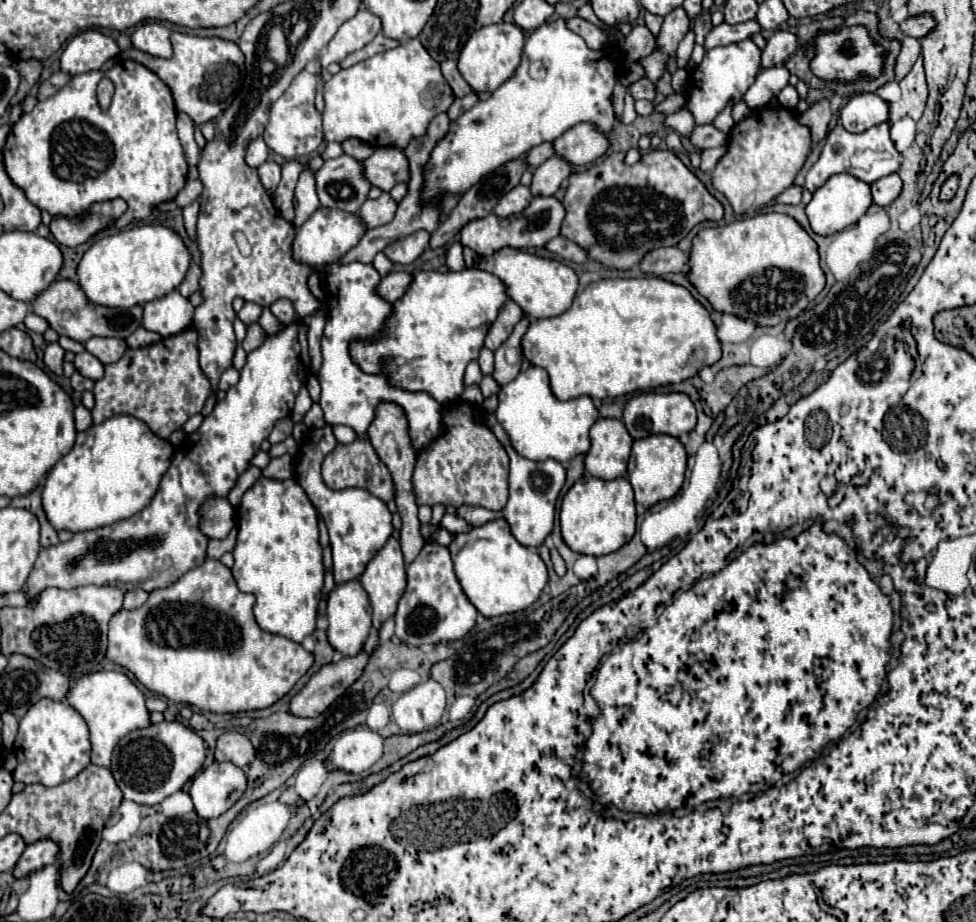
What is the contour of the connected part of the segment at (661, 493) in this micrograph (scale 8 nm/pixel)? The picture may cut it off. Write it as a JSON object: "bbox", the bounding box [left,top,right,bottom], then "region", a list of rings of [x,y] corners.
{"bbox":[628,434,686,508],"region":[[[650,434],[632,444],[632,454],[628,460],[628,482],[634,488],[634,498],[638,504],[650,508],[656,502],[672,498],[682,482],[686,472],[686,450],[682,442],[668,434]]]}

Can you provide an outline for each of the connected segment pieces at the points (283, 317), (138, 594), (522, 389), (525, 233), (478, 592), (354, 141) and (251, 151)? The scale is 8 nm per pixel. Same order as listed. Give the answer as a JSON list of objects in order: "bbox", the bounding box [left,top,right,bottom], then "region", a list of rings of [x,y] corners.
[{"bbox":[270,298,296,326],"region":[[[286,298],[282,300],[276,300],[272,306],[270,306],[272,314],[276,316],[276,320],[282,324],[282,326],[288,326],[290,322],[296,320],[296,312],[294,312],[294,304]]]},{"bbox":[124,588,148,610],"region":[[[136,588],[136,590],[130,590],[124,594],[124,608],[126,610],[134,610],[138,606],[142,606],[148,598],[148,592],[142,590],[142,588]]]},{"bbox":[496,366,598,464],"region":[[[530,366],[520,372],[512,382],[500,388],[496,418],[510,436],[510,442],[520,456],[536,462],[554,458],[564,464],[576,454],[588,452],[588,430],[598,420],[598,410],[588,396],[560,402],[550,390],[546,370]]]},{"bbox":[460,196,564,256],"region":[[[536,196],[532,198],[530,206],[524,208],[520,214],[508,216],[508,218],[498,218],[496,214],[478,218],[478,220],[470,220],[470,224],[466,224],[466,228],[462,228],[460,232],[460,242],[474,250],[480,256],[490,256],[500,248],[542,248],[548,240],[556,238],[560,234],[560,226],[564,220],[564,208],[562,204],[554,198],[554,196]]]},{"bbox":[448,518,548,616],"region":[[[502,518],[490,520],[484,526],[472,526],[470,532],[452,534],[448,548],[462,590],[482,616],[502,616],[528,608],[538,600],[548,582],[546,564],[538,552],[518,544],[518,540],[510,534],[508,522]]]},{"bbox":[342,138,374,160],"region":[[[348,138],[348,140],[344,140],[344,142],[342,142],[342,148],[344,148],[344,152],[346,152],[348,156],[354,156],[356,160],[366,160],[366,158],[374,152],[374,148],[372,148],[370,144],[366,144],[366,142],[358,140],[358,138]]]},{"bbox":[246,138,268,168],"region":[[[254,138],[246,150],[246,164],[252,168],[258,168],[260,164],[264,164],[268,158],[268,146],[264,142],[264,138]]]}]

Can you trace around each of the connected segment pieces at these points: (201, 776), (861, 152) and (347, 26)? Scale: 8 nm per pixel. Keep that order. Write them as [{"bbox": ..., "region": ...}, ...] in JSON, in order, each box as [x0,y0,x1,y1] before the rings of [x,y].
[{"bbox":[190,762,246,820],"region":[[[214,762],[198,772],[190,784],[190,798],[198,816],[210,820],[224,814],[246,790],[246,774],[230,762]]]},{"bbox":[806,122,900,192],"region":[[[888,122],[886,124],[878,124],[878,126],[872,126],[868,128],[866,132],[862,134],[850,134],[846,132],[842,126],[836,126],[828,138],[826,138],[826,144],[822,148],[822,154],[818,158],[818,162],[808,170],[806,174],[806,188],[810,192],[814,192],[816,188],[820,188],[830,176],[834,174],[850,174],[866,184],[872,184],[876,182],[878,178],[882,176],[888,176],[892,172],[896,172],[900,168],[900,154],[896,152],[890,136],[888,136]]]},{"bbox":[322,8,382,66],"region":[[[362,8],[354,18],[344,22],[328,44],[328,54],[322,56],[322,66],[330,62],[342,62],[348,54],[364,48],[382,30],[382,20],[370,10]]]}]

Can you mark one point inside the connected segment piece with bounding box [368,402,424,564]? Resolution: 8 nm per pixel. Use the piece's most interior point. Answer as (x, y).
(388, 433)

